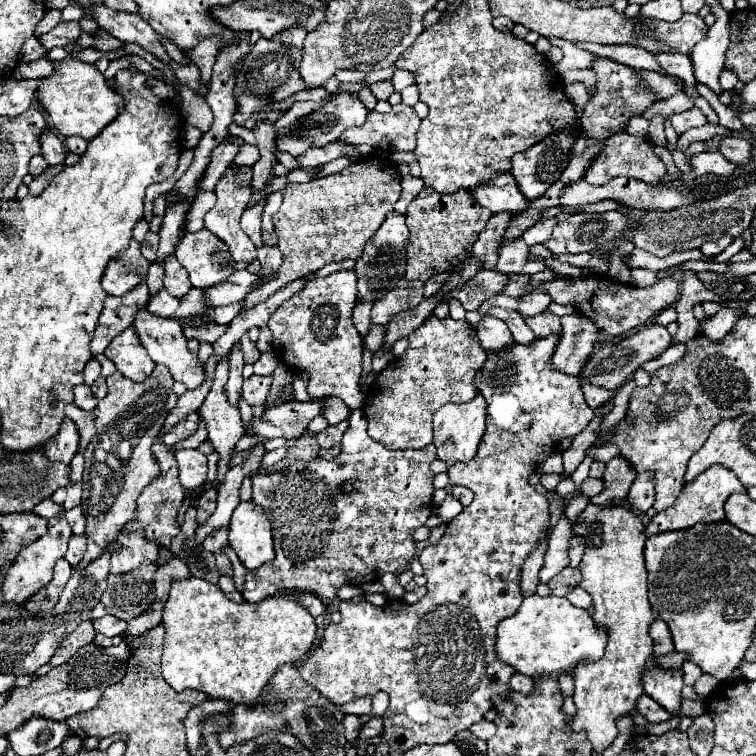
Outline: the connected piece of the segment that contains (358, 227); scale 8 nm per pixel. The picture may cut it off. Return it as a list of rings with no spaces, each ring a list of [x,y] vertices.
[[[377,155],[363,157],[363,159],[355,161],[353,165],[349,165],[347,169],[343,169],[341,173],[335,173],[335,175],[329,175],[329,177],[323,177],[323,179],[315,179],[315,181],[309,181],[309,183],[289,183],[289,185],[285,185],[281,209],[273,217],[275,233],[277,233],[277,239],[279,239],[277,247],[283,253],[283,265],[281,265],[275,279],[271,279],[267,285],[251,291],[245,297],[245,307],[241,309],[241,313],[247,313],[249,307],[253,307],[255,303],[261,303],[267,297],[271,297],[285,283],[289,283],[297,277],[303,277],[307,273],[315,273],[321,267],[325,267],[327,263],[335,263],[335,261],[343,261],[343,259],[357,259],[359,253],[363,253],[363,245],[375,235],[375,231],[383,223],[385,215],[393,209],[395,201],[399,199],[399,193],[401,193],[399,171],[395,167],[385,165],[385,161]]]

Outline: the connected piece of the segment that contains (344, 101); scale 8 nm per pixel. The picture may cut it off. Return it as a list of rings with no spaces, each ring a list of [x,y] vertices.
[[[339,93],[335,95],[325,107],[321,107],[319,111],[313,111],[309,113],[307,117],[303,119],[297,119],[295,123],[291,123],[289,127],[285,127],[279,135],[277,135],[277,151],[285,151],[285,153],[291,153],[293,157],[301,157],[307,149],[311,147],[321,147],[321,145],[327,145],[335,139],[339,139],[349,127],[353,125],[363,125],[365,123],[365,117],[367,117],[367,107],[359,101],[357,95],[351,95],[351,93]]]

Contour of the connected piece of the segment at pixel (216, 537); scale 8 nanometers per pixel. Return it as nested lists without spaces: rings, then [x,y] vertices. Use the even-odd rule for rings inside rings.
[[[219,529],[209,539],[205,539],[203,549],[211,551],[211,553],[217,553],[217,551],[223,551],[225,545],[227,545],[227,529]]]

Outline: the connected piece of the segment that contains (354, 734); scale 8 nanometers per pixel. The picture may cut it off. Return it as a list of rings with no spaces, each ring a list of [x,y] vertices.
[[[345,715],[343,725],[345,725],[345,737],[347,737],[347,741],[349,741],[349,743],[357,741],[359,731],[361,731],[361,727],[363,727],[361,715]]]

